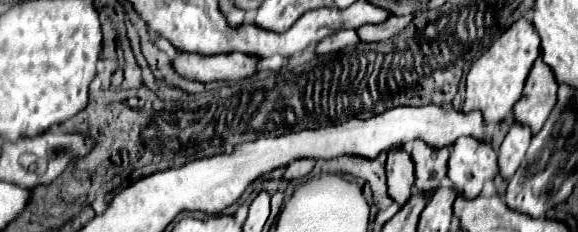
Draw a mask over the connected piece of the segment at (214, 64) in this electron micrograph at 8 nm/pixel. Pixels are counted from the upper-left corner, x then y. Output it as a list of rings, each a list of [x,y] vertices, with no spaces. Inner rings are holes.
[[[175,50],[173,68],[187,80],[215,82],[215,80],[245,80],[257,74],[259,58],[243,52],[201,56]]]

